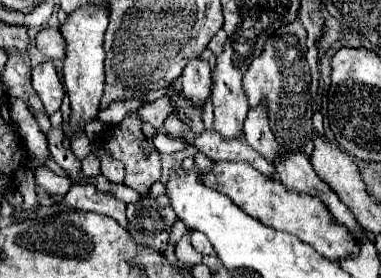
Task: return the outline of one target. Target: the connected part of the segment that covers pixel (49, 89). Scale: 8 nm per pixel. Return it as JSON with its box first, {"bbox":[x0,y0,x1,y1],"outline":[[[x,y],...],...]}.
{"bbox":[32,61,64,115],"outline":[[[52,61],[40,63],[32,69],[32,87],[40,95],[48,115],[60,109],[60,103],[64,97],[64,87],[60,83],[58,71]]]}

